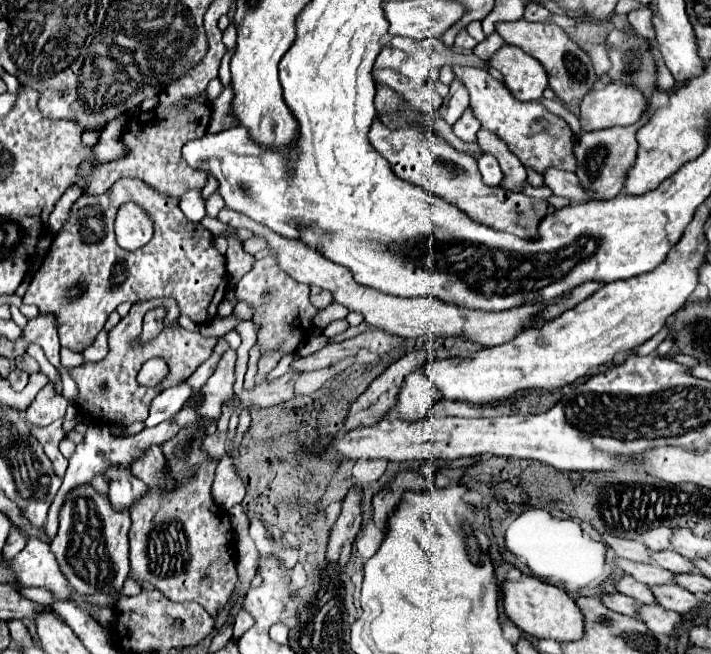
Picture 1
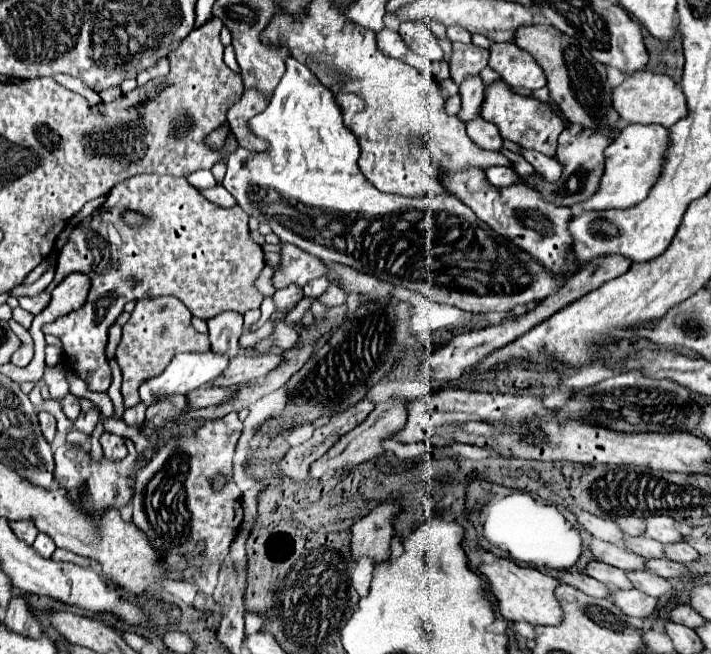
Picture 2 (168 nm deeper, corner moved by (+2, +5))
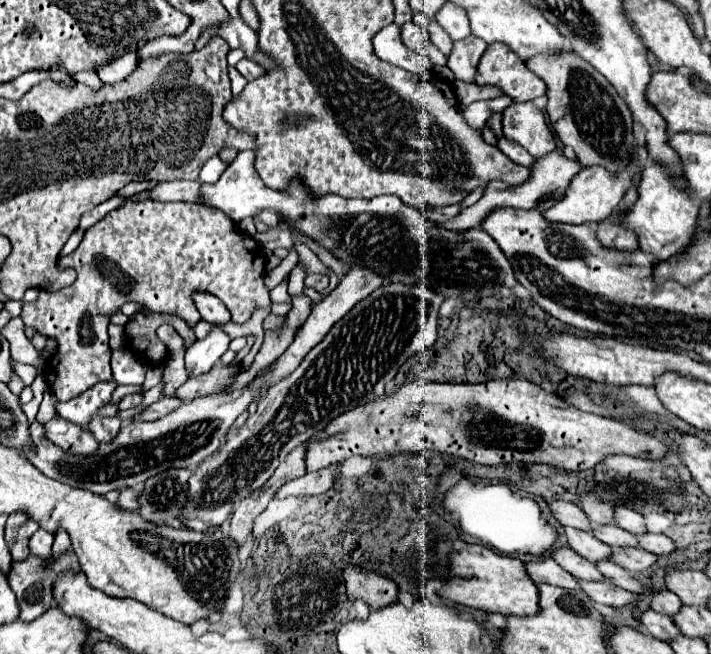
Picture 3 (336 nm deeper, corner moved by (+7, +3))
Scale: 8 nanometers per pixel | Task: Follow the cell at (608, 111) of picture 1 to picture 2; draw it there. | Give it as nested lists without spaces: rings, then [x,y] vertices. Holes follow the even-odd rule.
[[[639,71],[627,75],[625,81],[613,89],[613,107],[627,123],[643,123],[643,125],[657,123],[667,129],[687,113],[687,101],[683,91],[677,87],[677,83],[669,75],[651,73],[651,71]]]

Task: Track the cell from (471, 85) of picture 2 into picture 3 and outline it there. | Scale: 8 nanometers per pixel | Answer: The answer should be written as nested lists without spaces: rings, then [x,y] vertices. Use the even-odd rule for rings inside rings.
[[[468,35],[462,41],[454,43],[454,49],[450,53],[450,67],[458,81],[474,83],[476,81],[476,69],[480,55],[484,55],[488,43],[476,35]]]

